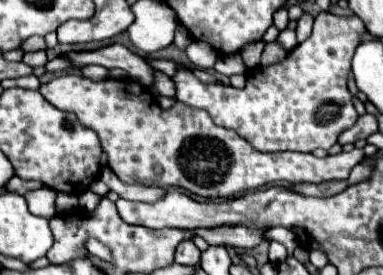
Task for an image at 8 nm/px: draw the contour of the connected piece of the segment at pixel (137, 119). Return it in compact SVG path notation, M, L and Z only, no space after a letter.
M63 74L53 78L47 84L41 84L39 92L45 96L49 104L61 110L69 110L77 114L79 122L91 130L97 132L103 152L109 156L111 170L127 184L143 184L143 186L159 186L159 188L183 188L203 198L235 198L245 192L253 192L257 188L275 184L275 182L289 182L289 184L301 184L301 182L329 182L329 180L347 180L351 168L363 160L363 150L351 150L351 152L339 152L329 158L317 158L313 154L305 152L257 152L245 138L241 138L235 130L217 128L211 120L209 112L189 108L187 104L175 102L173 108L163 110L153 100L147 88L127 88L125 80L101 80L93 82L79 74Z

